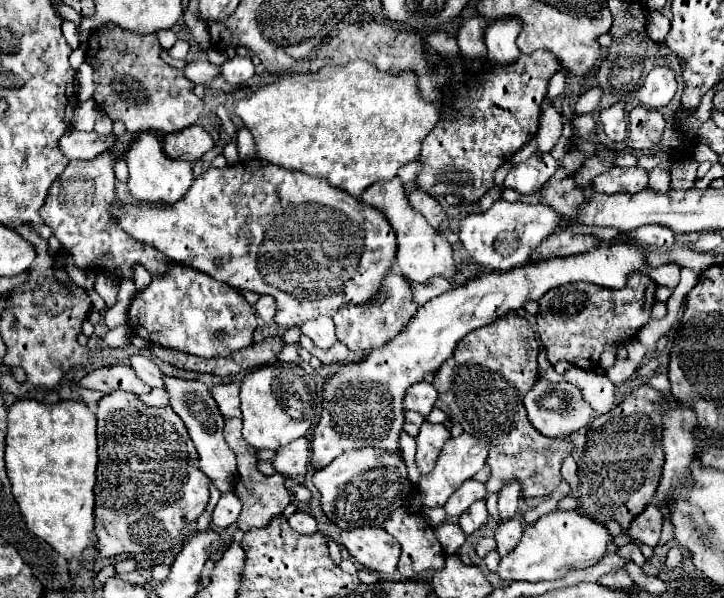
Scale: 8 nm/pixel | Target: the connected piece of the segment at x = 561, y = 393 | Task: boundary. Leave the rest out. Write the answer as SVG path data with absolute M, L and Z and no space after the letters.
M539 379L533 385L533 389L525 395L523 403L525 403L531 425L545 437L563 437L567 433L575 433L575 431L579 431L583 427L589 427L591 417L595 415L591 405L583 399L581 391L569 381L551 383L551 381Z

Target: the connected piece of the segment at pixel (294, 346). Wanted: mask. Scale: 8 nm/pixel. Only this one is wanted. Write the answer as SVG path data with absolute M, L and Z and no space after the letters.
M291 343L291 345L285 345L281 355L279 355L277 362L290 363L299 359L299 343Z

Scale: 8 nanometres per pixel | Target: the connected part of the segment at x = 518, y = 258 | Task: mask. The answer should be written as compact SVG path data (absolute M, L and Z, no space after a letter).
M495 201L487 211L473 213L459 221L461 233L459 241L467 249L473 261L483 263L495 271L507 271L529 261L531 253L555 231L567 227L567 221L559 211L543 203L523 203L523 201Z

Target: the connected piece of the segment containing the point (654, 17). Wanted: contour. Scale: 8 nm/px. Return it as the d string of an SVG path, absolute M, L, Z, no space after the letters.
M651 11L647 27L649 27L649 37L655 39L655 43L663 43L667 33L669 33L671 23L669 23L669 19L661 11Z

